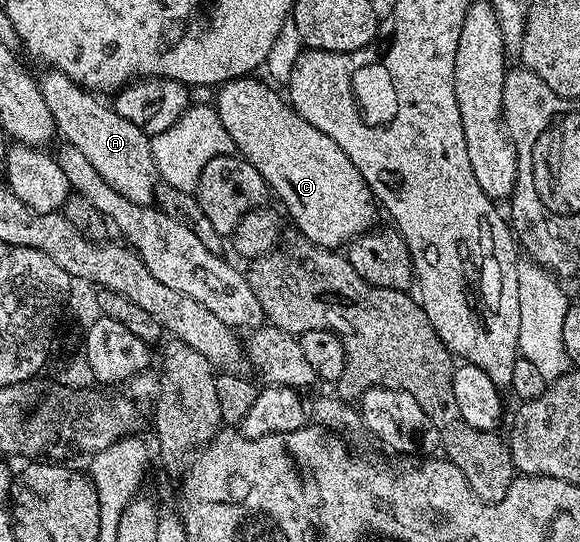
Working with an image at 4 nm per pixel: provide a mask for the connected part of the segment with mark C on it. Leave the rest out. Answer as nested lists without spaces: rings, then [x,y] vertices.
[[[258,76],[233,78],[231,82],[224,82],[217,87],[216,94],[218,99],[213,99],[212,105],[220,116],[224,132],[232,136],[235,151],[250,162],[252,168],[260,172],[260,176],[264,176],[266,185],[276,198],[278,194],[279,200],[286,205],[288,218],[290,213],[291,220],[298,225],[297,233],[301,237],[318,246],[342,248],[375,225],[376,199],[364,176],[360,176],[356,164],[344,156],[336,140],[324,136],[320,128],[312,128],[304,116],[296,113],[283,95],[281,98],[268,83],[261,82]]]

